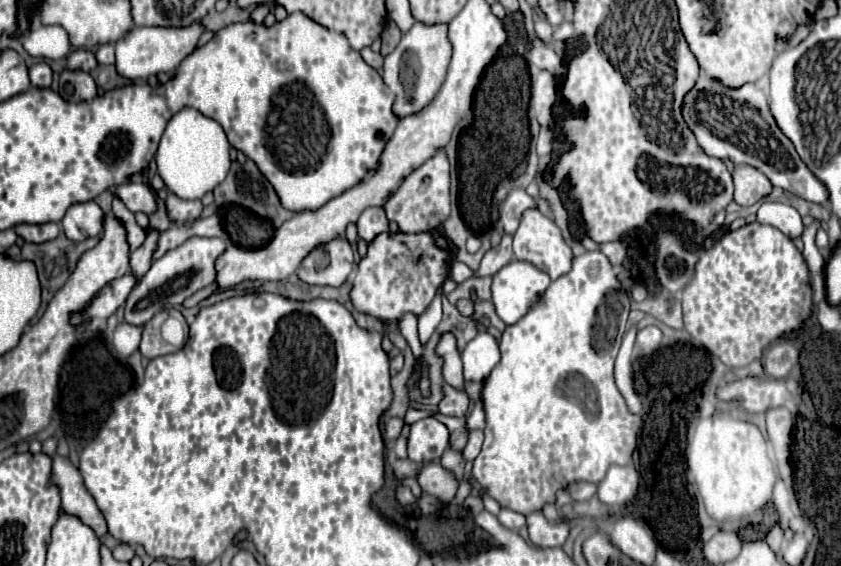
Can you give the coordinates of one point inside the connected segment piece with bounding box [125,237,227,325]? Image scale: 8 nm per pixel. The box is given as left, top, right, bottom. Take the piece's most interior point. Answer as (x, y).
(172, 278)

